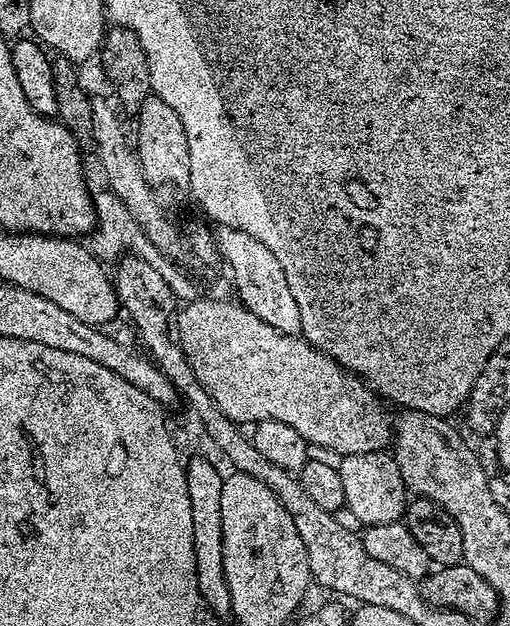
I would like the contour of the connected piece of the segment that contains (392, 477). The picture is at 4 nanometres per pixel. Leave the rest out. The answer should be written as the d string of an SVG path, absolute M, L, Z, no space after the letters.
M378 450L348 454L338 463L341 484L345 487L346 509L364 527L400 521L409 505L409 491L403 485L401 468L390 453Z

